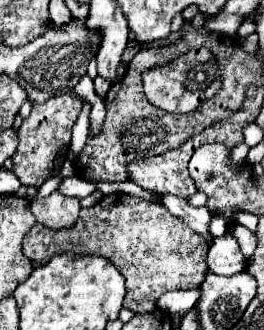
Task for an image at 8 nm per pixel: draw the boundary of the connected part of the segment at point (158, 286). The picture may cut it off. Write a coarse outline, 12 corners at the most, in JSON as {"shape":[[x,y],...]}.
{"shape":[[105,195],[67,229],[35,223],[23,253],[101,255],[123,307],[151,313],[205,279],[207,243],[165,207]]}

